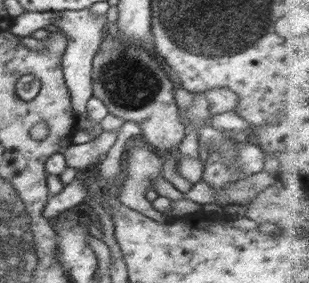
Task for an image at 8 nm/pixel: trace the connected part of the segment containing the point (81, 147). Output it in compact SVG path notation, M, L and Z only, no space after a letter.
M118 130L103 131L98 138L94 138L83 144L71 144L63 153L65 155L66 165L71 168L81 169L89 167L97 159L102 159L115 144Z

